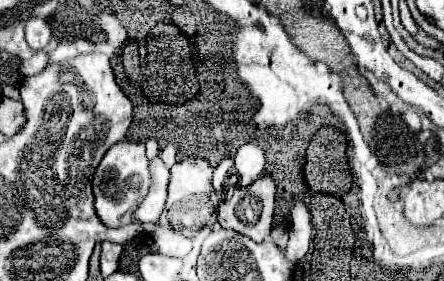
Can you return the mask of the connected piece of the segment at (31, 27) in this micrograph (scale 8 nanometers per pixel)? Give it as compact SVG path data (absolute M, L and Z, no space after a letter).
M30 17L25 26L25 39L33 50L43 46L43 38L51 38L52 30L49 21L40 17Z

